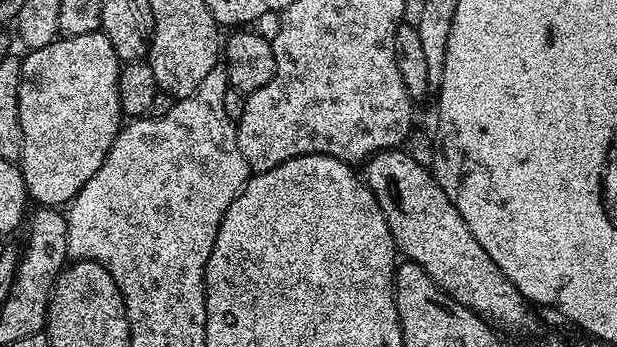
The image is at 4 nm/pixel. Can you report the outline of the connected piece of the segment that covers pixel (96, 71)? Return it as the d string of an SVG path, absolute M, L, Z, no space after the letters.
M101 29L92 33L84 33L83 35L59 37L53 43L49 43L43 47L35 47L27 50L25 53L27 55L24 55L22 59L22 72L20 73L20 129L22 130L22 157L20 166L22 176L26 182L26 194L33 202L35 199L35 204L58 209L63 205L69 204L74 196L80 193L83 185L94 176L96 169L100 169L100 165L104 165L106 155L110 152L114 144L114 138L123 126L124 116L122 106L120 105L120 93L118 92L120 60L118 54L112 49L112 41L108 41L108 37Z

